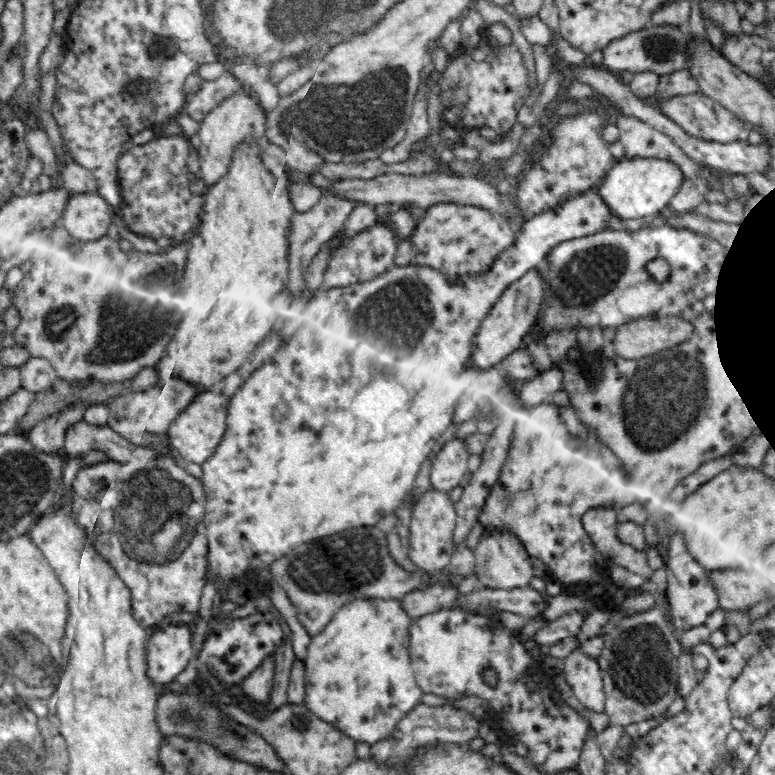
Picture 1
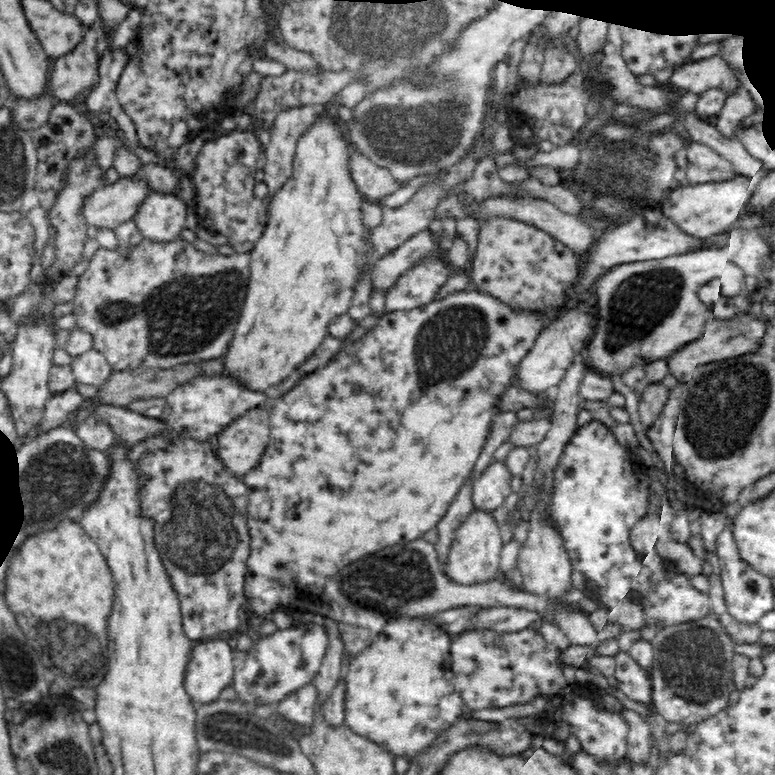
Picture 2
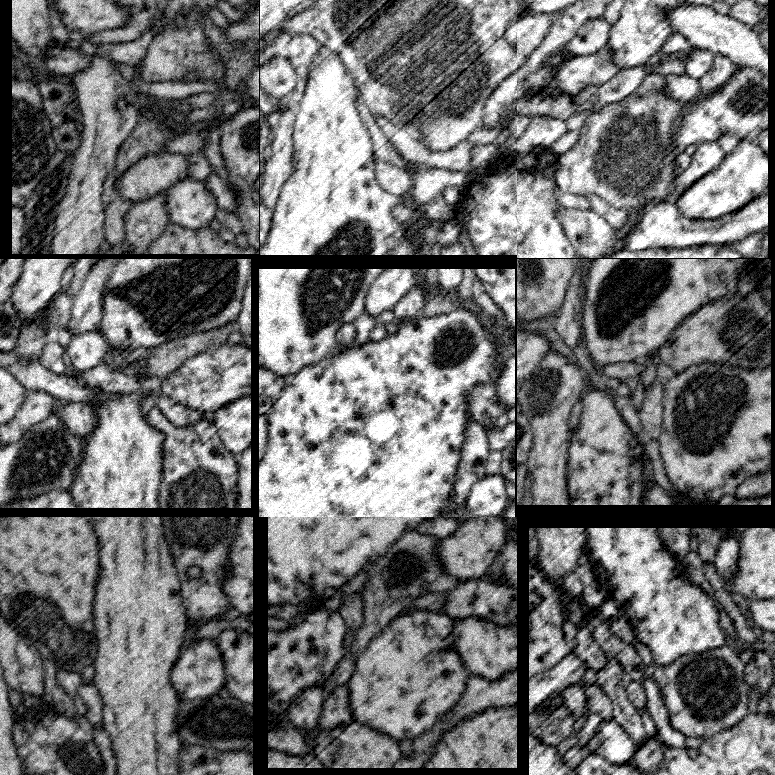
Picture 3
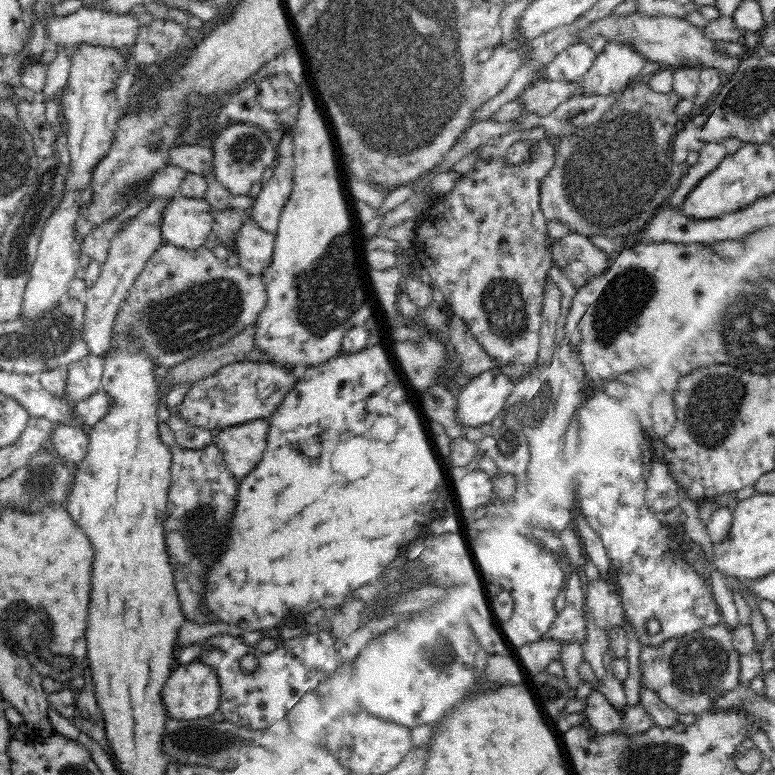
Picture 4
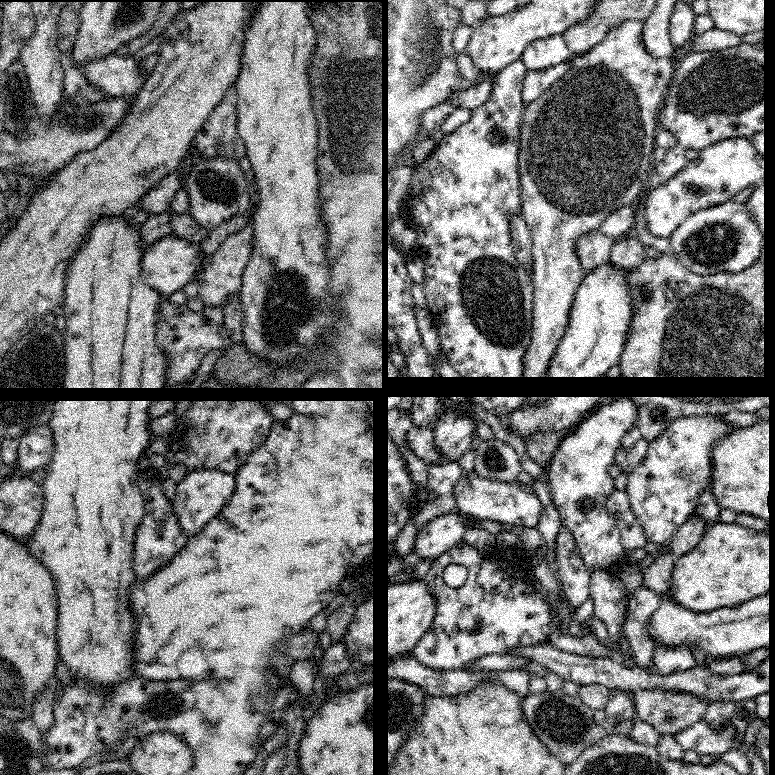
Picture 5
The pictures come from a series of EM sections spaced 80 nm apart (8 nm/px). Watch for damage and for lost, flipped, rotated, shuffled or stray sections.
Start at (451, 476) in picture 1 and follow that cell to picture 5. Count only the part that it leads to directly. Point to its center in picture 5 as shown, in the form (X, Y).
(446, 531)

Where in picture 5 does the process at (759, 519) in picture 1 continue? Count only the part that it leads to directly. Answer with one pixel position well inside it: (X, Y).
(731, 566)

